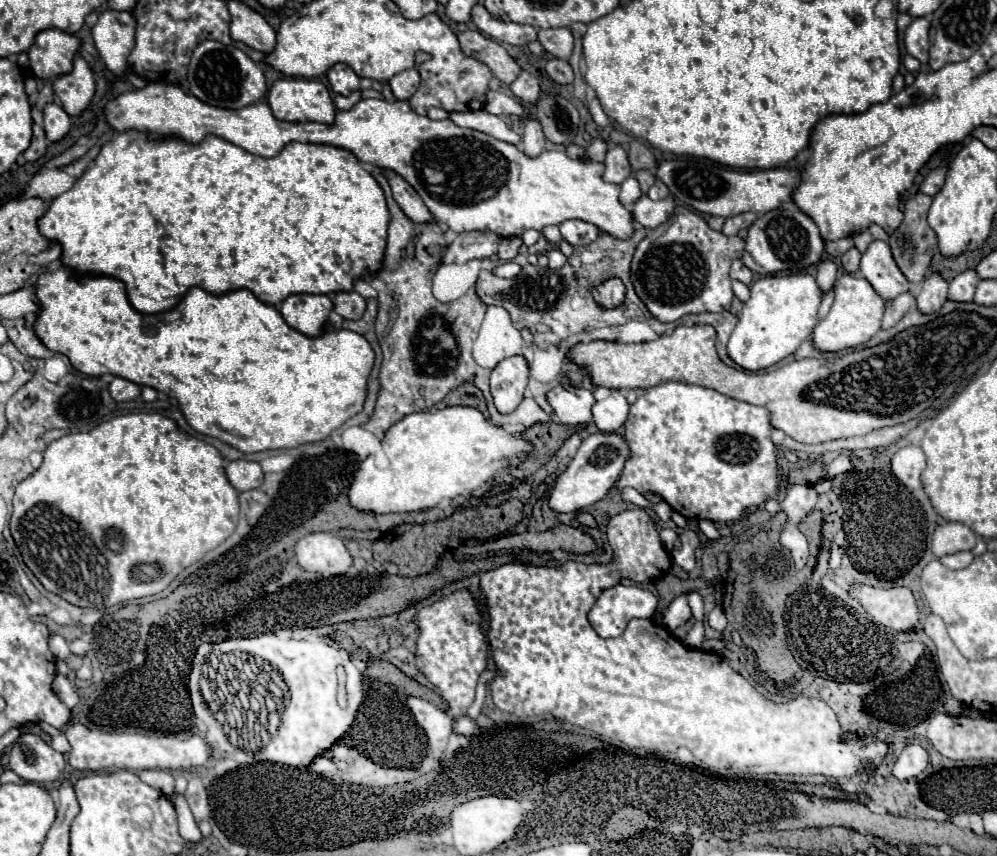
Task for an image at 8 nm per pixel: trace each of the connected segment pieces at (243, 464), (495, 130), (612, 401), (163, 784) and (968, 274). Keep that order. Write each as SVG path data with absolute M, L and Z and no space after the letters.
M232 461L226 467L226 477L236 491L250 491L262 485L264 473L256 461Z
M486 109L480 111L466 111L466 113L452 113L450 119L458 125L458 127L468 127L468 129L476 129L482 131L494 139L512 143L516 147L520 147L520 135L514 133L502 117L488 113Z
M612 391L610 397L596 401L592 407L594 423L602 433L616 433L624 427L628 417L628 401L620 391Z
M156 769L156 771L140 771L138 777L144 783L148 783L148 785L156 787L158 791L162 791L168 797L174 793L174 777L168 771L160 771L160 769Z
M968 269L964 273L960 273L958 277L954 277L950 281L950 289L948 289L948 301L956 301L956 303L972 303L974 299L974 289L976 289L978 277L976 271Z

